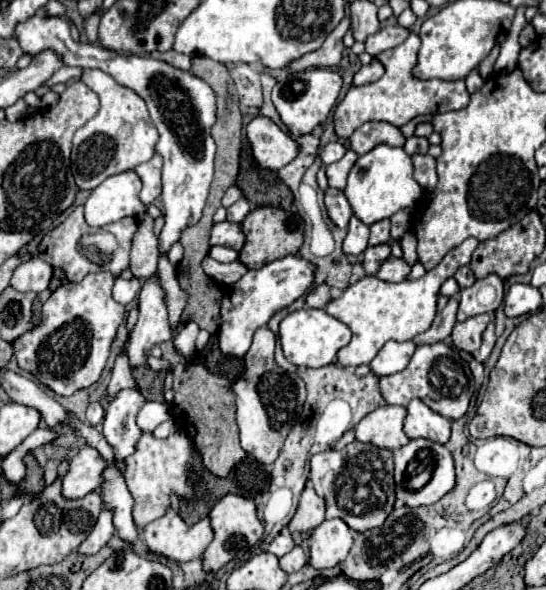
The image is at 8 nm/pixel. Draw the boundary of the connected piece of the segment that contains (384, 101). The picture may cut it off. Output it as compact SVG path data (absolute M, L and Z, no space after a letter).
M411 33L405 39L405 43L401 43L395 49L383 51L376 57L385 65L385 75L375 83L351 87L347 91L347 95L343 97L343 101L335 107L333 123L335 123L335 133L339 137L349 139L353 135L353 131L357 127L361 127L365 121L389 121L389 123L401 127L415 115L421 115L421 113L435 115L435 113L445 113L445 111L453 111L453 109L463 109L469 103L469 93L467 93L465 81L439 81L439 79L423 81L413 75L419 45L421 45L419 35Z

